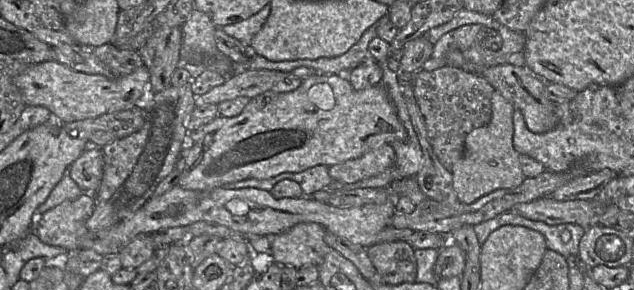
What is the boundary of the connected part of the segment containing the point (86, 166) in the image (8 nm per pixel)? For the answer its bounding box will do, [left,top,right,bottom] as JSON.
[70,142,104,195]

